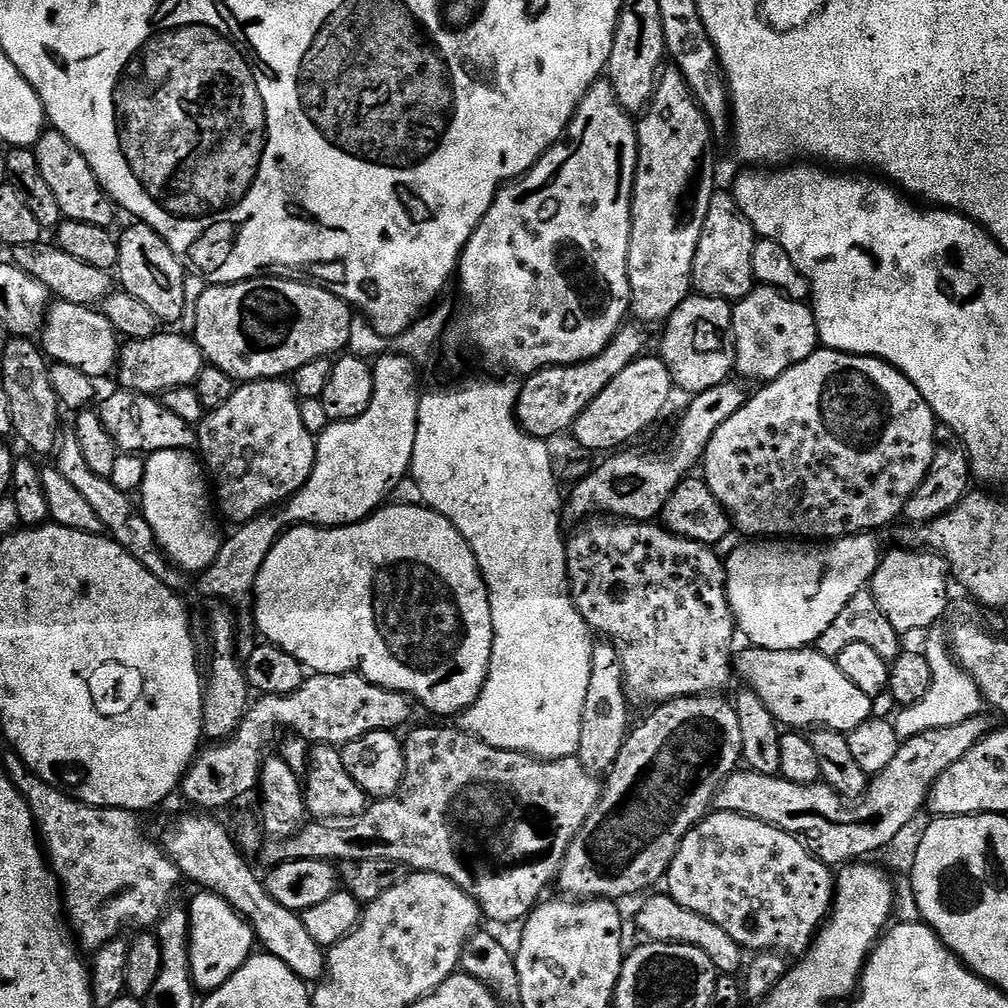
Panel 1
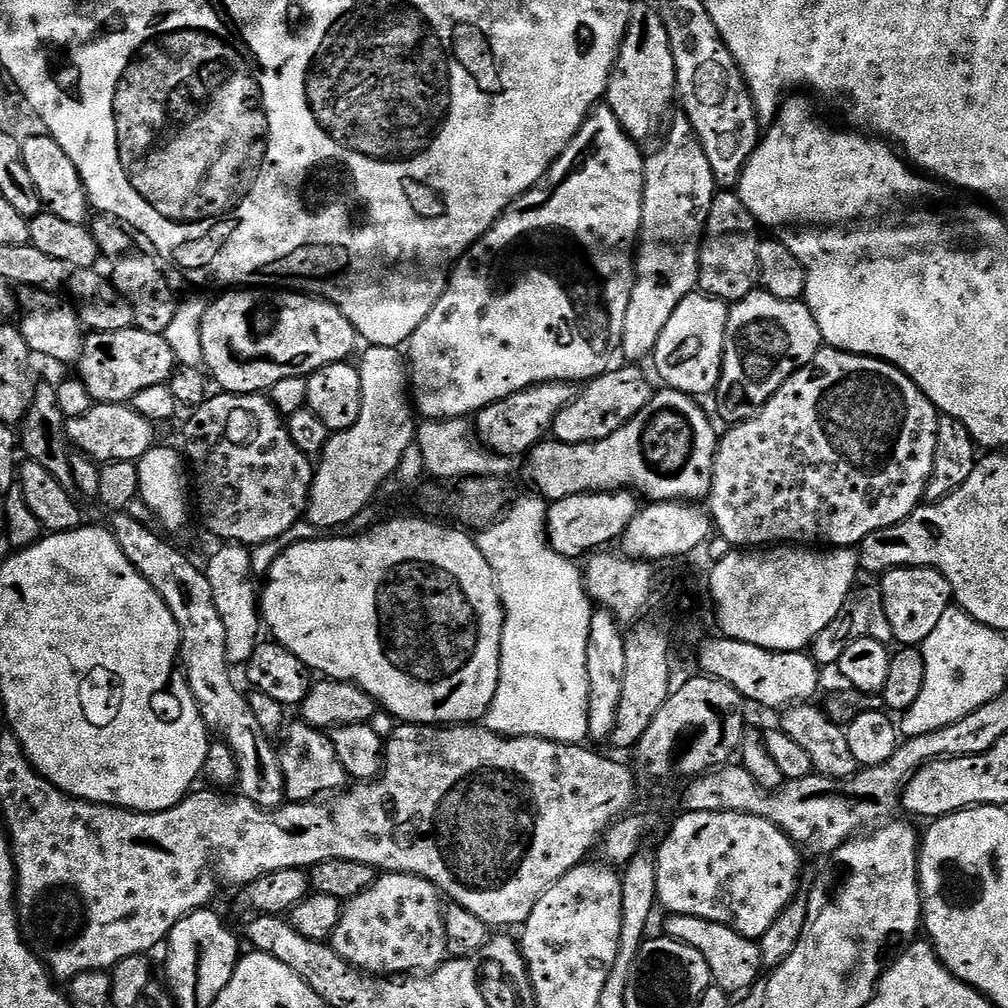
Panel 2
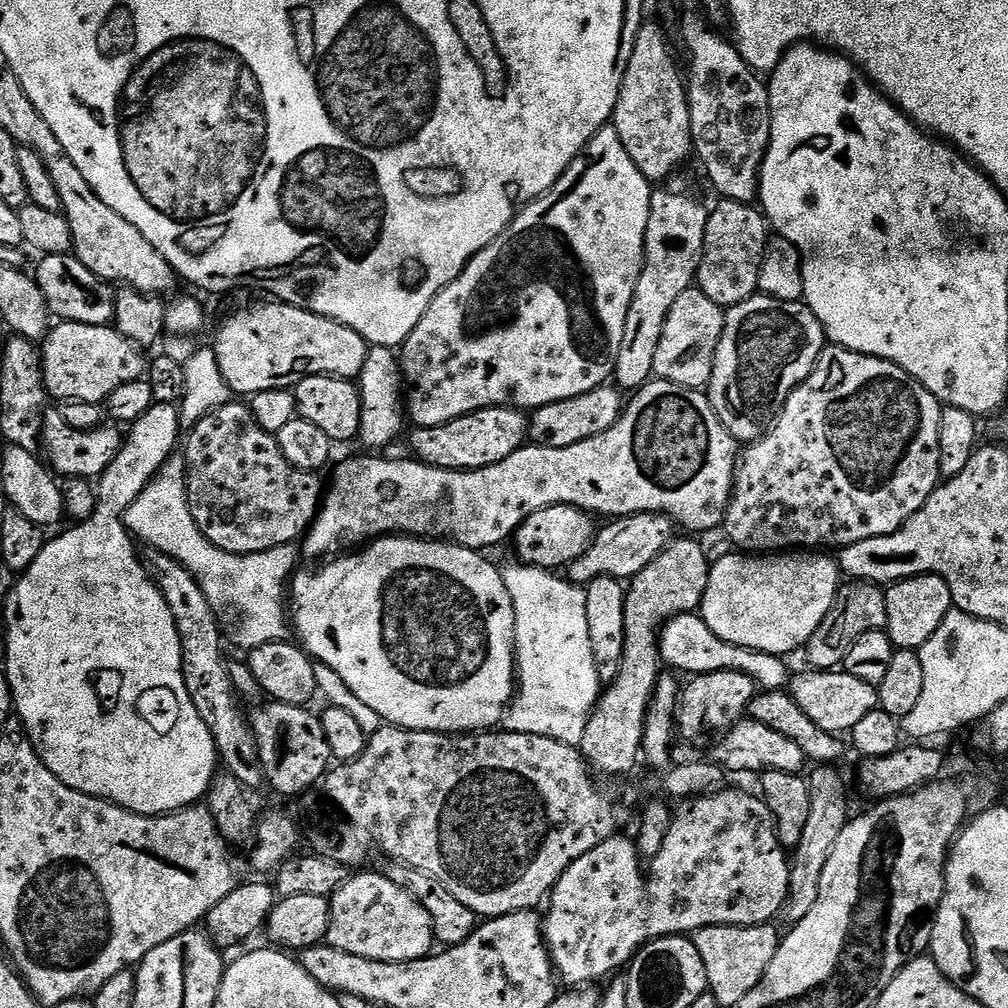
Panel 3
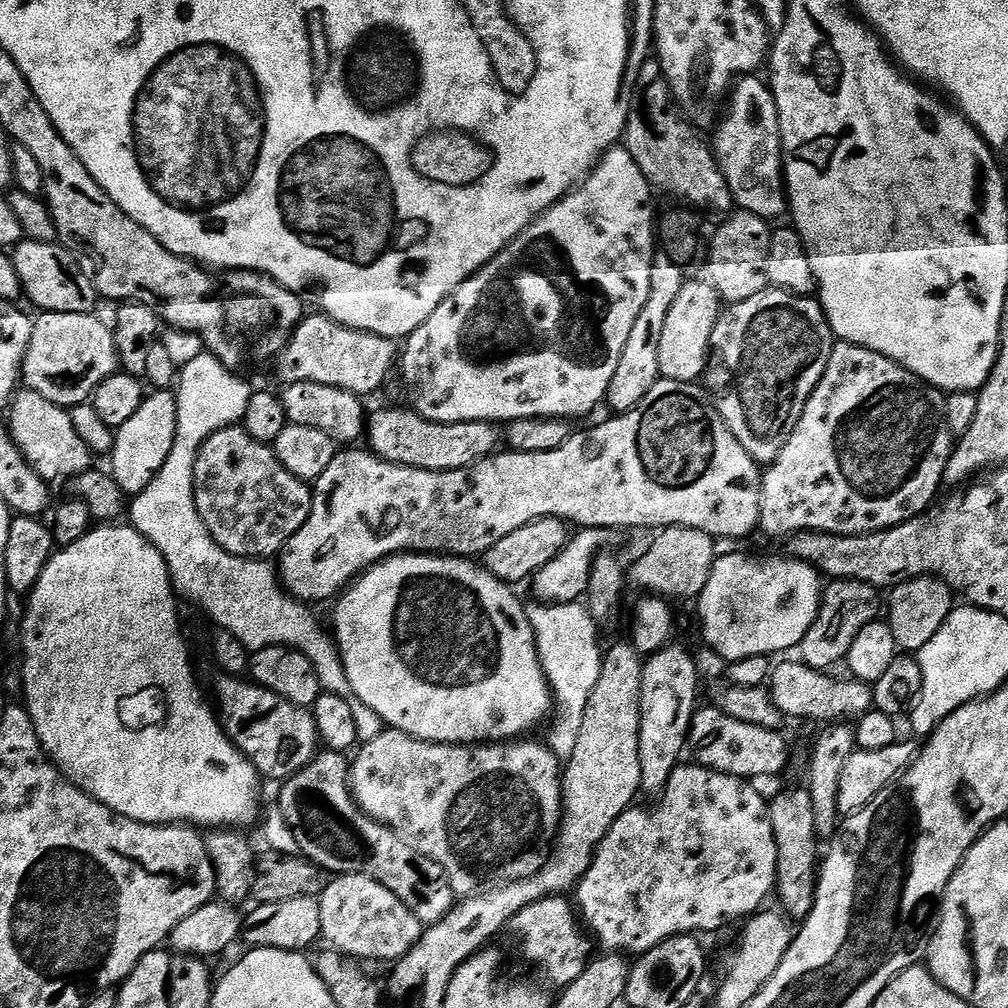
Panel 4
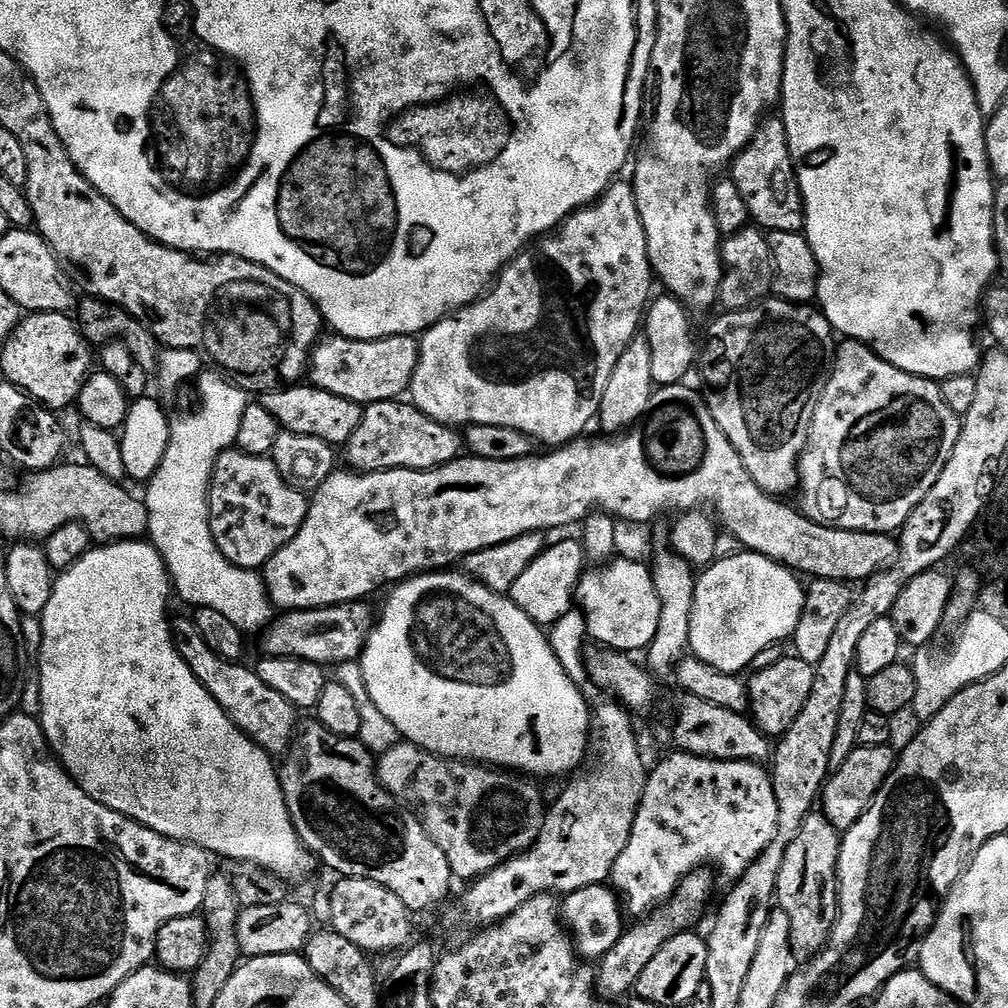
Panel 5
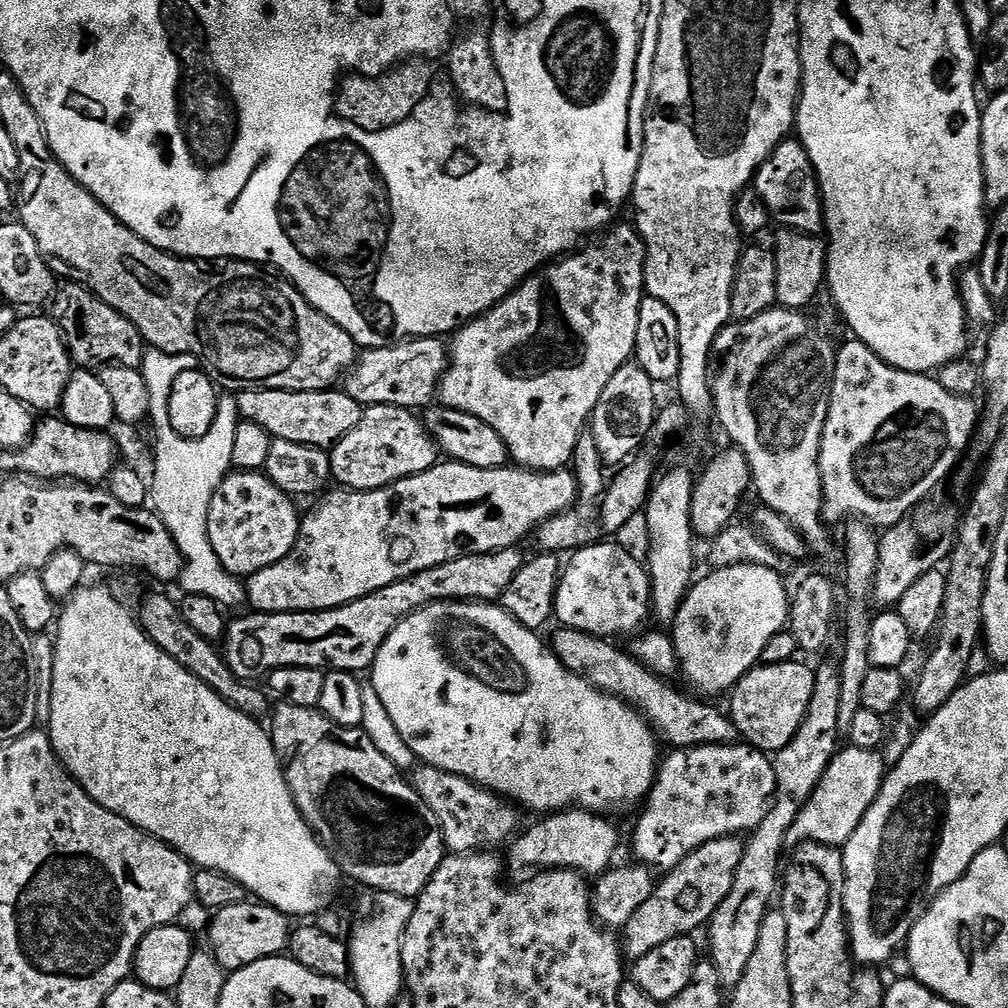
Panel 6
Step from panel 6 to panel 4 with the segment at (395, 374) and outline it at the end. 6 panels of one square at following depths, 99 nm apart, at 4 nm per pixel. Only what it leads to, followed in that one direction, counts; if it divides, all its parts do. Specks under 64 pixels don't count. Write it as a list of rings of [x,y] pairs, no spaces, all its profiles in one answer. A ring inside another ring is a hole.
[[[323,314],[312,315],[301,320],[278,357],[280,365],[276,372],[280,375],[281,385],[318,382],[322,386],[353,392],[361,398],[368,398],[371,392],[378,391],[387,382],[392,368],[394,372],[398,360],[397,341],[373,332],[345,328]]]

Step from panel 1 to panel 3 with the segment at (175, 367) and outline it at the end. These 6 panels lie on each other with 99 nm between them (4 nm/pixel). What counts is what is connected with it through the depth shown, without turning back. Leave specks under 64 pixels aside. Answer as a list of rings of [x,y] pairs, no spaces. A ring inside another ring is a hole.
[[[65,320],[49,327],[42,341],[40,365],[44,371],[44,388],[56,402],[77,400],[103,405],[118,386],[141,379],[146,372],[145,353],[139,344],[128,340],[107,324],[90,326]]]

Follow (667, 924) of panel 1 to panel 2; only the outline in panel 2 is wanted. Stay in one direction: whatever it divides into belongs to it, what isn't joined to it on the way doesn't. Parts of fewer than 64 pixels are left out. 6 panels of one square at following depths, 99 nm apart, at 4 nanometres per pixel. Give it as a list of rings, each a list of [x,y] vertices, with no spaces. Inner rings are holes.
[[[669,915],[667,939],[677,940],[702,954],[706,958],[706,966],[710,966],[710,974],[715,987],[726,993],[744,994],[762,976],[762,961],[760,959],[760,945],[757,941],[738,934],[730,926],[722,926],[718,922],[710,922],[706,918],[693,916]]]

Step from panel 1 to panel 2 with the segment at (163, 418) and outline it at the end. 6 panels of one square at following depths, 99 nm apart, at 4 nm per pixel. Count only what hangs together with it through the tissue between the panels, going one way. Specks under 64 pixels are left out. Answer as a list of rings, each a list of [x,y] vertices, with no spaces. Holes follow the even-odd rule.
[[[93,403],[92,409],[78,418],[67,418],[64,432],[68,435],[68,443],[77,453],[89,456],[91,460],[103,466],[106,464],[131,464],[142,458],[151,448],[157,447],[156,440],[157,425],[151,420],[142,418],[128,404],[102,404]]]

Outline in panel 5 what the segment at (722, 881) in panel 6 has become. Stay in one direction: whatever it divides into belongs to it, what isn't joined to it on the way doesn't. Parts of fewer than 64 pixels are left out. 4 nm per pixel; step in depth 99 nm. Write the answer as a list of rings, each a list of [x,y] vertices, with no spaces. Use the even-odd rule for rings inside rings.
[[[707,867],[695,868],[690,874],[686,874],[686,878],[682,878],[669,900],[659,908],[653,908],[647,916],[637,919],[633,928],[632,925],[625,927],[618,942],[614,942],[612,949],[598,961],[598,967],[595,969],[597,996],[609,1002],[615,1002],[619,996],[627,997],[635,989],[638,977],[641,976],[642,970],[646,970],[650,958],[654,958],[654,954],[658,954],[658,950],[662,950],[662,946],[666,946],[670,938],[693,931],[697,927],[696,923],[703,918],[704,911],[712,900],[715,879],[717,880],[717,877]]]

